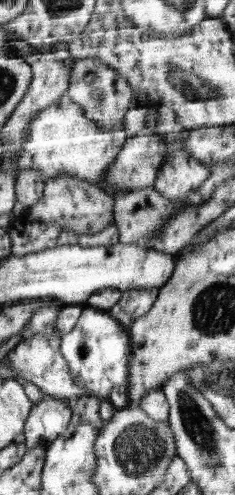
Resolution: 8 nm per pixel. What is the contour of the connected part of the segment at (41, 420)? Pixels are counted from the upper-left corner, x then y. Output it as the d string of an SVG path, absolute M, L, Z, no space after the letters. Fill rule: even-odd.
M58 399L38 401L27 418L25 446L28 450L41 446L46 447L59 435L64 433L71 420L71 407Z

